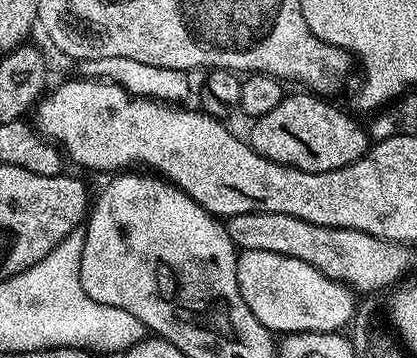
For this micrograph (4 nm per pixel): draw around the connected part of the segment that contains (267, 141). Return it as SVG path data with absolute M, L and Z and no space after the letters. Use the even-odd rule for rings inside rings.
M300 93L304 95L289 94L266 117L255 120L252 126L252 139L250 146L262 157L287 167L297 167L303 171L329 171L342 169L354 161L358 161L370 146L370 136L363 126L359 127L344 111L335 107L335 102L321 97L315 93Z

